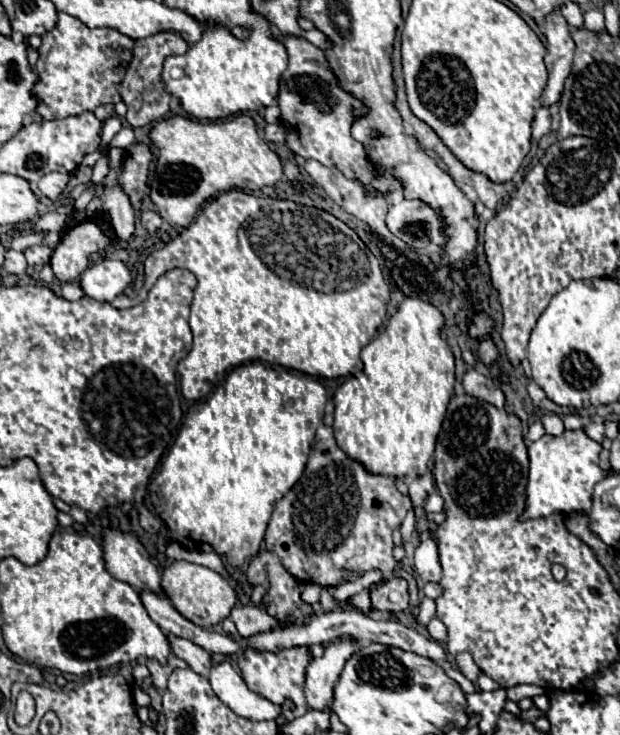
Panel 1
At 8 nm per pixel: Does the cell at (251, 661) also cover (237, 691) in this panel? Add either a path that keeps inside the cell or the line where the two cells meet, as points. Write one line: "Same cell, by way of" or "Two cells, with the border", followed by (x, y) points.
Two cells, with the border (241, 675), (246, 685), (254, 693), (262, 695), (262, 697), (269, 699), (281, 708)

